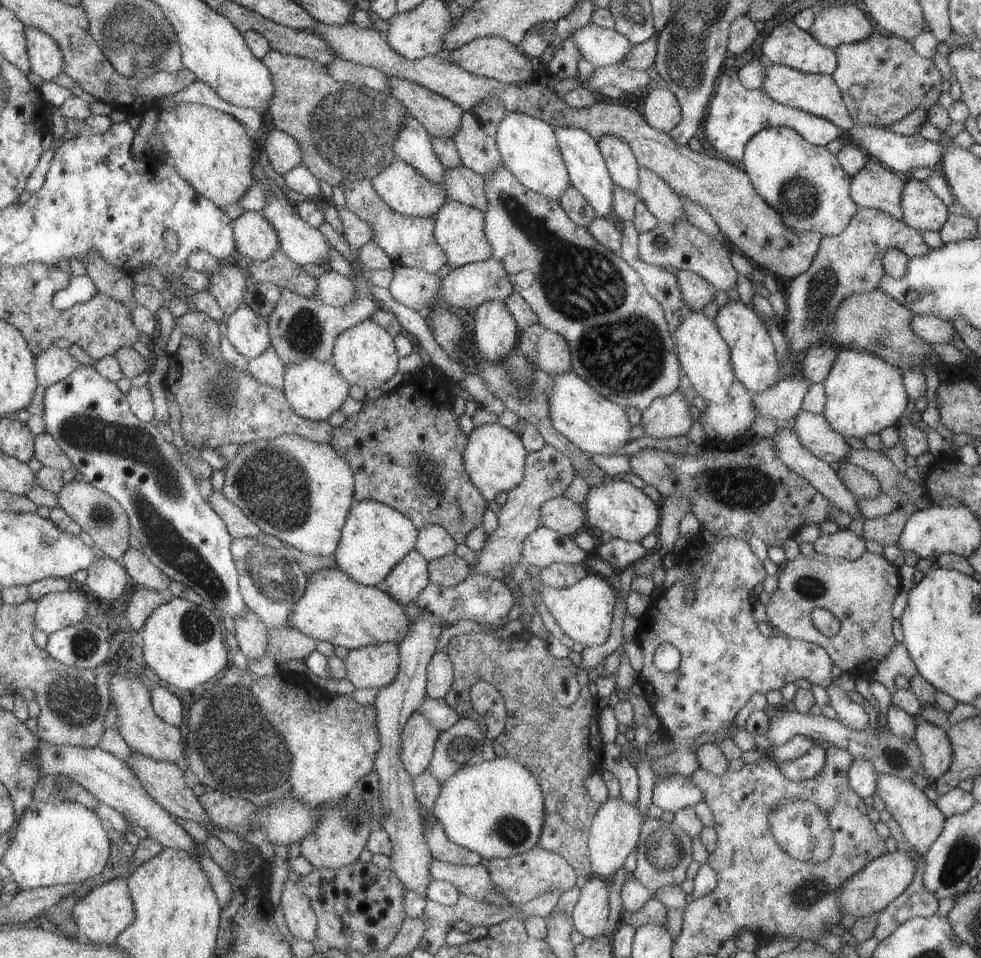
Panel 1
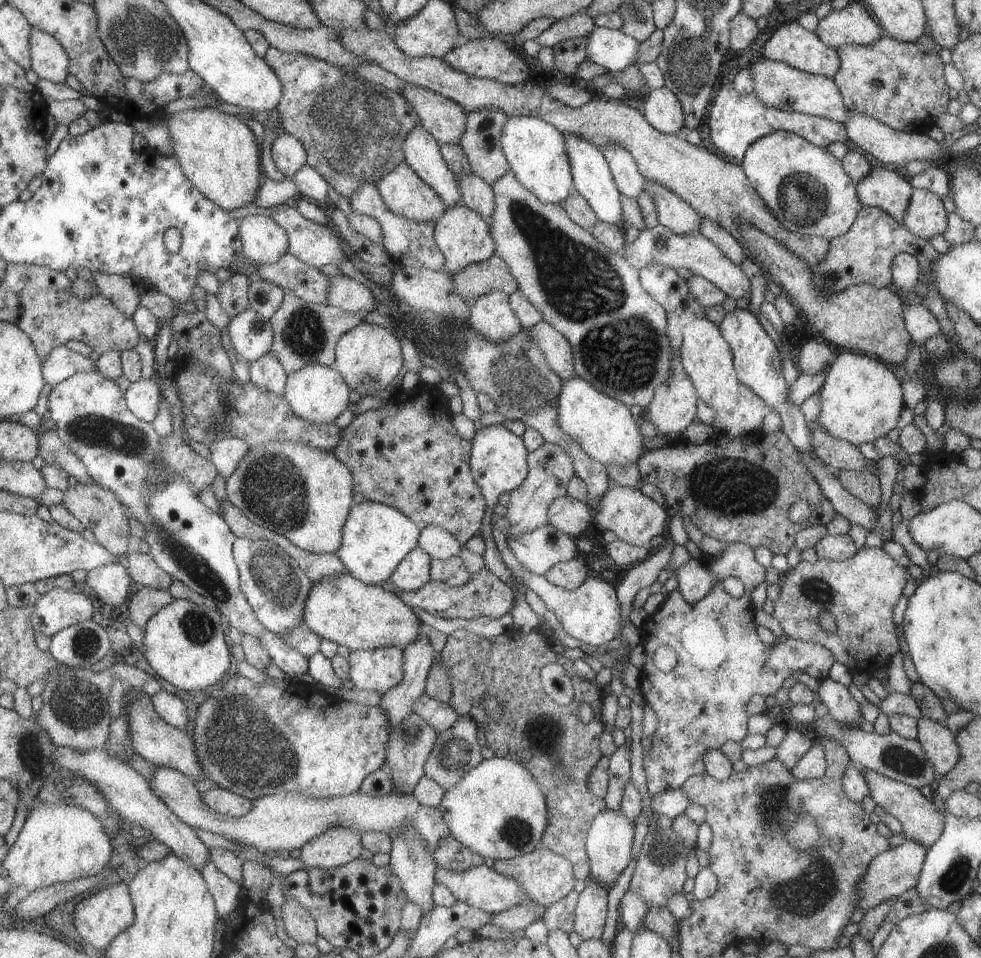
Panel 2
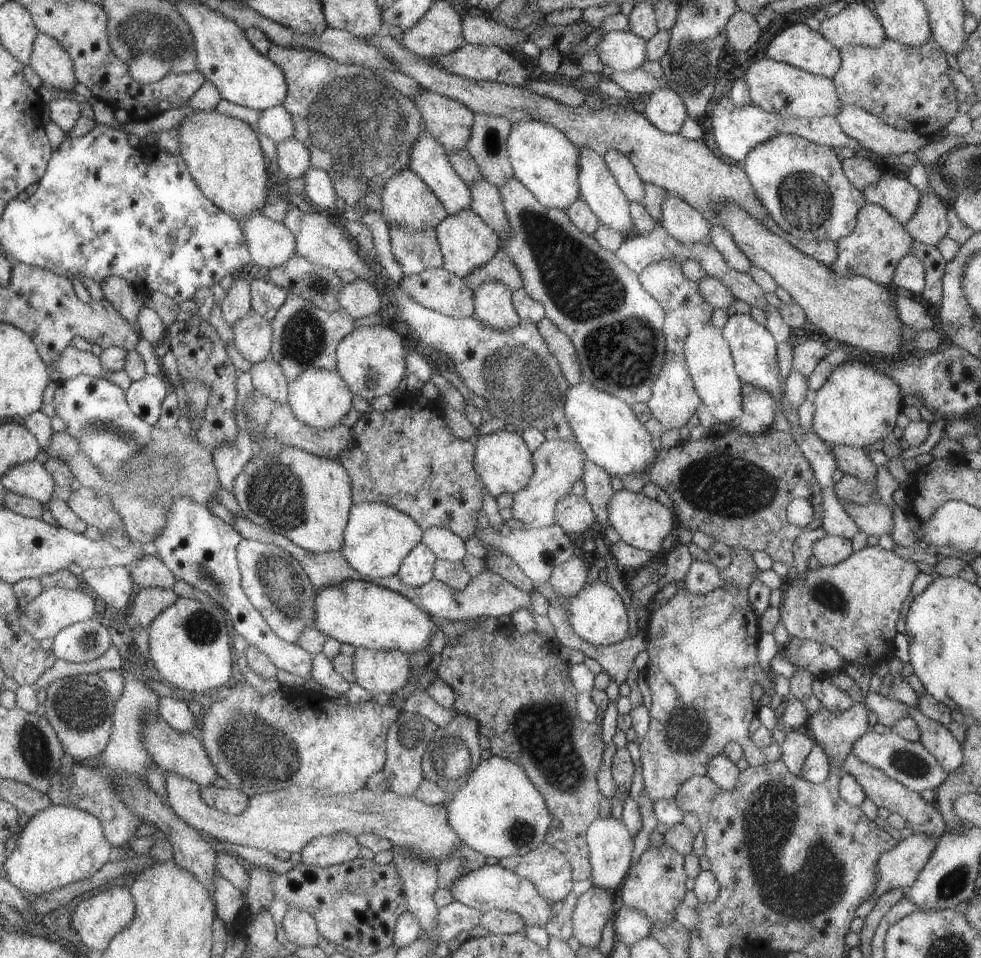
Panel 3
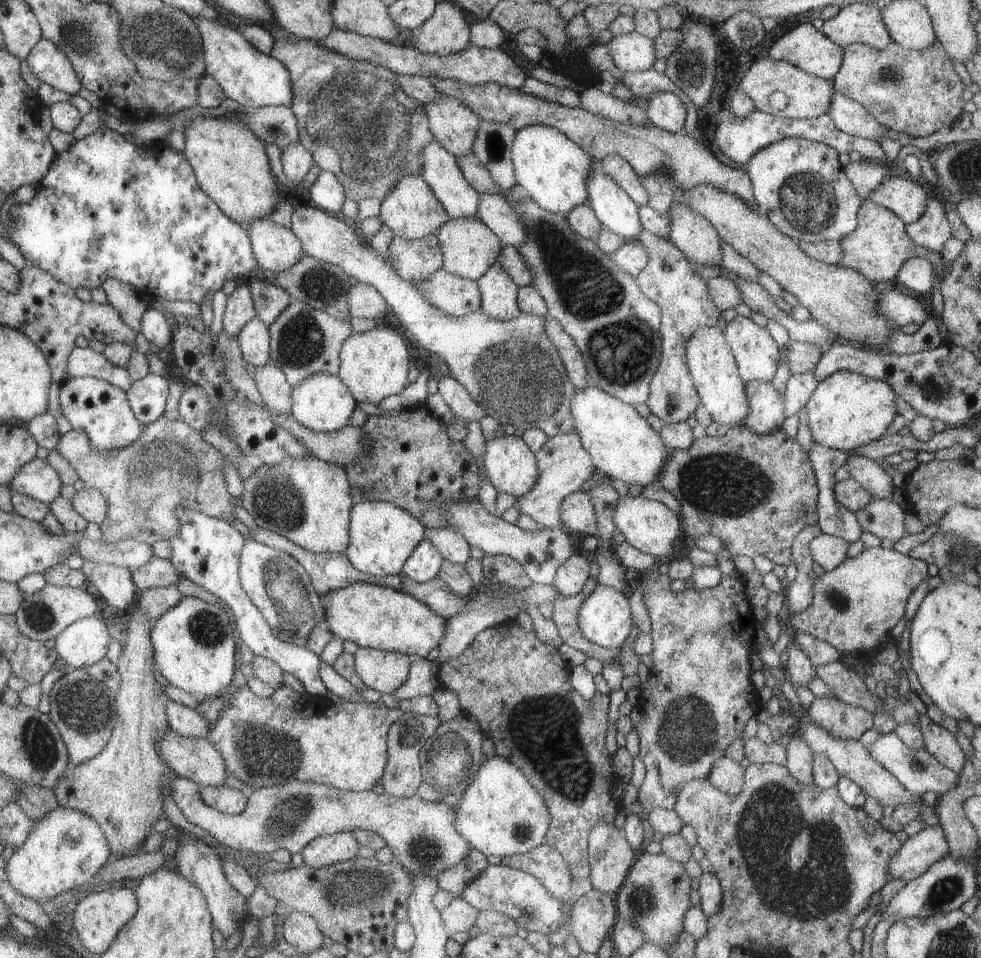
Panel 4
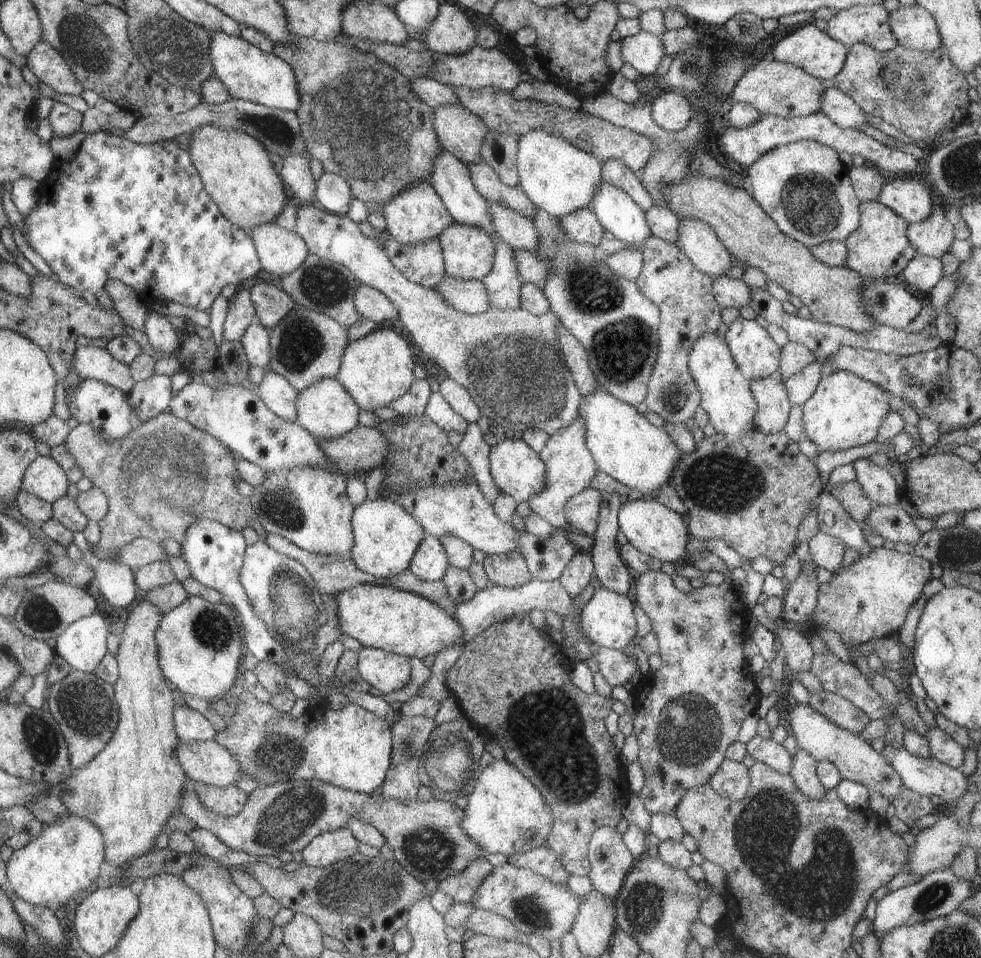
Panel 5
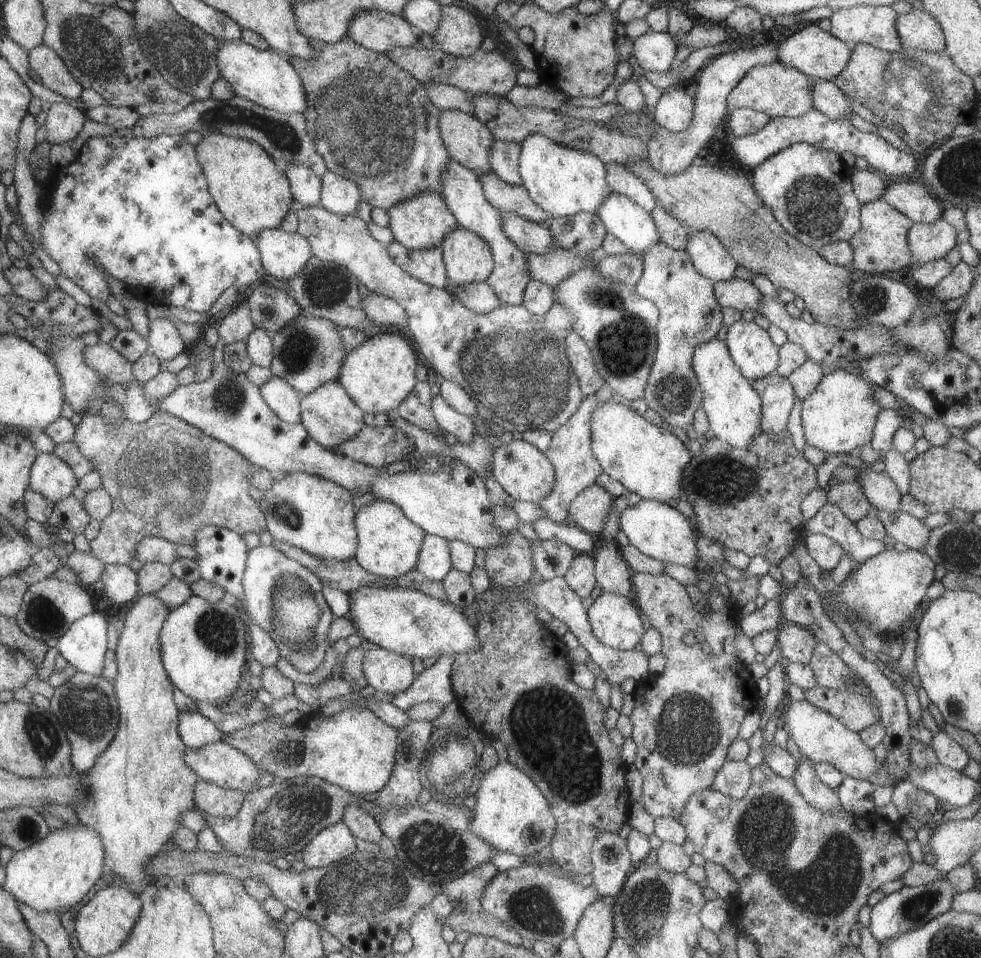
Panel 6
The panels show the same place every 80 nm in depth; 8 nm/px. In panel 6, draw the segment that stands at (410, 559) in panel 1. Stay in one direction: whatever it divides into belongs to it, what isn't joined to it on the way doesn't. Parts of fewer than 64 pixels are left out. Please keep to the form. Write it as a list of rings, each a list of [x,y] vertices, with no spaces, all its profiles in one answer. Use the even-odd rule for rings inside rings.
[[[426,534],[420,546],[414,570],[427,576],[429,580],[441,581],[451,568],[449,541]]]

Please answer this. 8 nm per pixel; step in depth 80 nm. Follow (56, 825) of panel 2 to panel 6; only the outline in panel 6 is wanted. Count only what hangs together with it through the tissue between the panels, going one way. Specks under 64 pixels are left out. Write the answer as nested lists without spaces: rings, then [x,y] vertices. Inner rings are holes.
[[[79,823],[49,832],[25,850],[15,851],[5,868],[3,888],[17,904],[25,904],[35,912],[63,913],[77,905],[96,880],[104,876],[104,851],[95,830]]]

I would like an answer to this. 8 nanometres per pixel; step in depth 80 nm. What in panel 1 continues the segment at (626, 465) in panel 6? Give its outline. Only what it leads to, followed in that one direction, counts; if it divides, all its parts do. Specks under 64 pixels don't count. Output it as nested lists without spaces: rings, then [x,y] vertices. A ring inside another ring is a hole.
[[[572,371],[551,377],[549,396],[549,420],[556,432],[565,436],[579,450],[591,455],[611,456],[629,443],[631,425],[625,409],[600,396],[593,388]]]

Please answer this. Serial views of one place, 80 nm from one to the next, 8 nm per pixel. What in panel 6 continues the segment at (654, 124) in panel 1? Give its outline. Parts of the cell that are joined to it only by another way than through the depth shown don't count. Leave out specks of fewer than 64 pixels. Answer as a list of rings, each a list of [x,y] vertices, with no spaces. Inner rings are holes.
[[[683,86],[666,89],[653,108],[653,120],[658,126],[677,133],[687,130],[693,118],[695,104],[690,90]]]

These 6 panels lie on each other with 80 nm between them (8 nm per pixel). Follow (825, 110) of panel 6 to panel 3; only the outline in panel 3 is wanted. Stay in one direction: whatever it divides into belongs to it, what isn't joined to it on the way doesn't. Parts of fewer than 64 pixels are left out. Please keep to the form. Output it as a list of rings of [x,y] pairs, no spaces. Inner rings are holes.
[[[841,102],[837,110],[839,112],[835,120],[841,131],[852,140],[857,140],[865,153],[873,153],[879,158],[898,157],[906,152],[917,152],[926,144],[930,144],[927,137],[919,136],[915,132],[895,130],[859,106]]]

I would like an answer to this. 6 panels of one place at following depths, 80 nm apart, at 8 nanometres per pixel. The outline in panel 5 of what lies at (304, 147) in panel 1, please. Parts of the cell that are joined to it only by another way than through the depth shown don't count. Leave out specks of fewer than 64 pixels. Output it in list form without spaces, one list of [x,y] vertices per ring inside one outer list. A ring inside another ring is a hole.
[[[293,35],[289,48],[285,44],[274,44],[272,54],[287,62],[295,74],[299,108],[294,112],[307,153],[321,164],[324,172],[343,178],[353,198],[363,203],[374,202],[380,209],[405,188],[431,182],[433,162],[442,147],[433,129],[433,109],[411,91],[410,79],[373,54],[353,48],[343,38],[318,42]]]

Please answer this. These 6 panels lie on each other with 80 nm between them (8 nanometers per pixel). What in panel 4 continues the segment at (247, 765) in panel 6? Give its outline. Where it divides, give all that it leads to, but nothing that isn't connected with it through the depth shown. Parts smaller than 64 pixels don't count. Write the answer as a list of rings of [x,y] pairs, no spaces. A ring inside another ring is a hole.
[[[169,729],[159,738],[159,742],[155,744],[155,750],[159,758],[177,774],[177,777],[191,780],[197,786],[221,786],[224,779],[232,776],[227,772],[221,754],[213,748],[213,744],[207,738],[183,738]]]

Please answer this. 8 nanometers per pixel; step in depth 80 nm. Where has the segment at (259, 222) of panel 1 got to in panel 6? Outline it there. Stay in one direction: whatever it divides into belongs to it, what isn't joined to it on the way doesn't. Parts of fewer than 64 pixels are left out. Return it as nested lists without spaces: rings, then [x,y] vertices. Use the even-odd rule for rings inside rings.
[[[277,228],[261,230],[256,237],[261,264],[277,280],[291,280],[312,256],[307,240],[299,234]]]

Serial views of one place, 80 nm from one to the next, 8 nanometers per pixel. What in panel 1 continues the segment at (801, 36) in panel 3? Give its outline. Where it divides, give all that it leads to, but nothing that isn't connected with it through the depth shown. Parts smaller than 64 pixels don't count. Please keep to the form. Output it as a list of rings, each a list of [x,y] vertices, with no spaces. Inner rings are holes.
[[[785,21],[771,30],[761,46],[764,60],[815,75],[831,75],[837,68],[833,49],[824,48],[811,34]]]

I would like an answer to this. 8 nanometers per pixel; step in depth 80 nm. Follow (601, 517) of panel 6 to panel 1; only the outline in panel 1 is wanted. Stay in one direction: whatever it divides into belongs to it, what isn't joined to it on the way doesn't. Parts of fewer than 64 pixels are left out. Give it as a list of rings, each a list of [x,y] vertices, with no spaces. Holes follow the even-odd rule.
[[[556,497],[539,506],[539,525],[574,537],[586,521],[584,508],[571,500]]]

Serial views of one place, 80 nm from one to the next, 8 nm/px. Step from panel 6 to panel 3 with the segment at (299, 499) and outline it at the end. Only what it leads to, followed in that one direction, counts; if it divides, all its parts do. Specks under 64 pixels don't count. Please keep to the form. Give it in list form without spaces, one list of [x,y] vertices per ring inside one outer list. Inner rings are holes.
[[[289,445],[272,457],[254,452],[235,476],[231,493],[241,514],[252,524],[285,536],[308,552],[336,552],[344,544],[343,530],[353,503],[349,476],[336,459],[313,456]]]

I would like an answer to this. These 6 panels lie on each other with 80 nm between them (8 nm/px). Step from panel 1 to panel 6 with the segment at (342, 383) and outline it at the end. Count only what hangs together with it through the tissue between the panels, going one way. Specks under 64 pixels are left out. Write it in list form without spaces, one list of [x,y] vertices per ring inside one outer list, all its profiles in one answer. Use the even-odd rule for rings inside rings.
[[[337,380],[325,382],[317,386],[313,392],[302,395],[299,406],[301,406],[301,426],[305,428],[309,439],[326,450],[333,451],[337,444],[343,444],[345,440],[353,438],[365,426],[364,413],[355,406]]]

